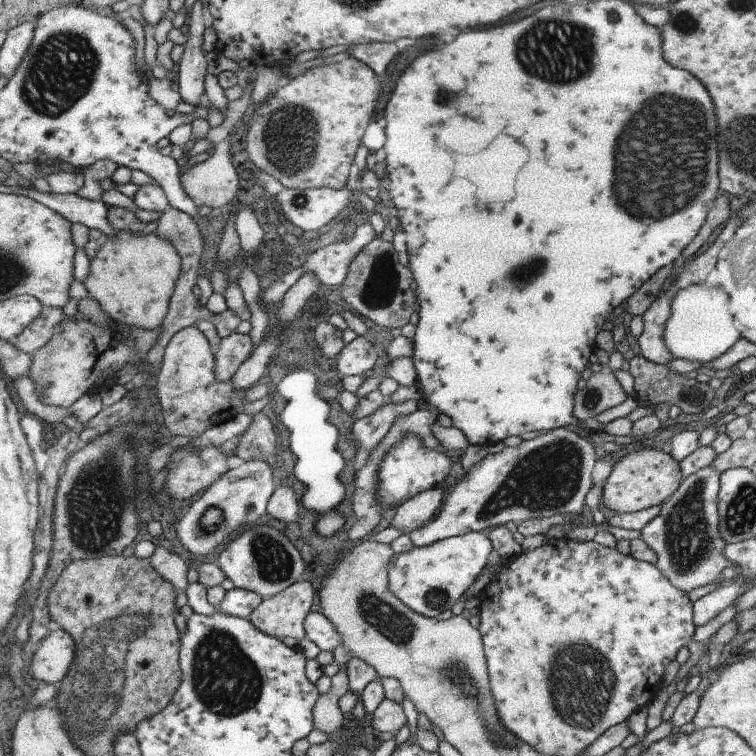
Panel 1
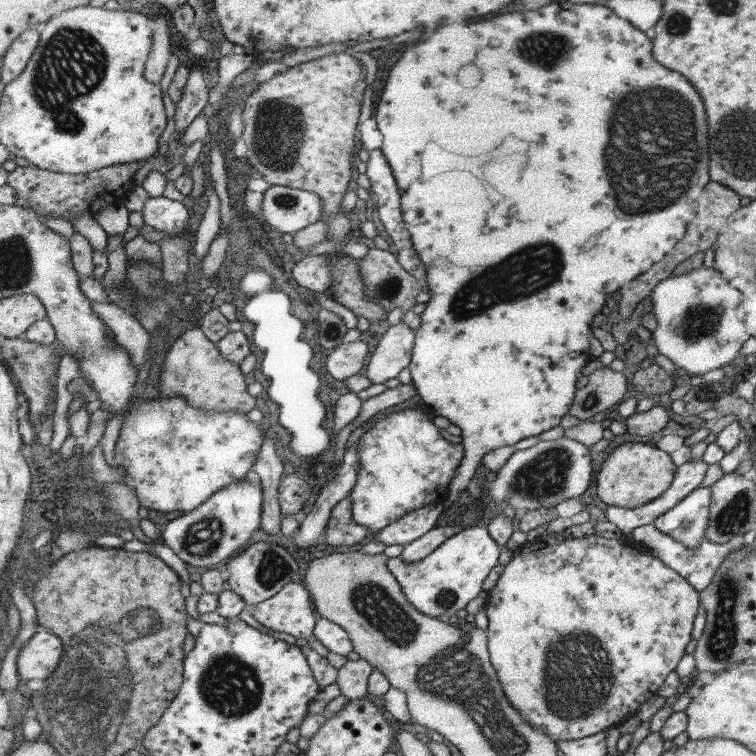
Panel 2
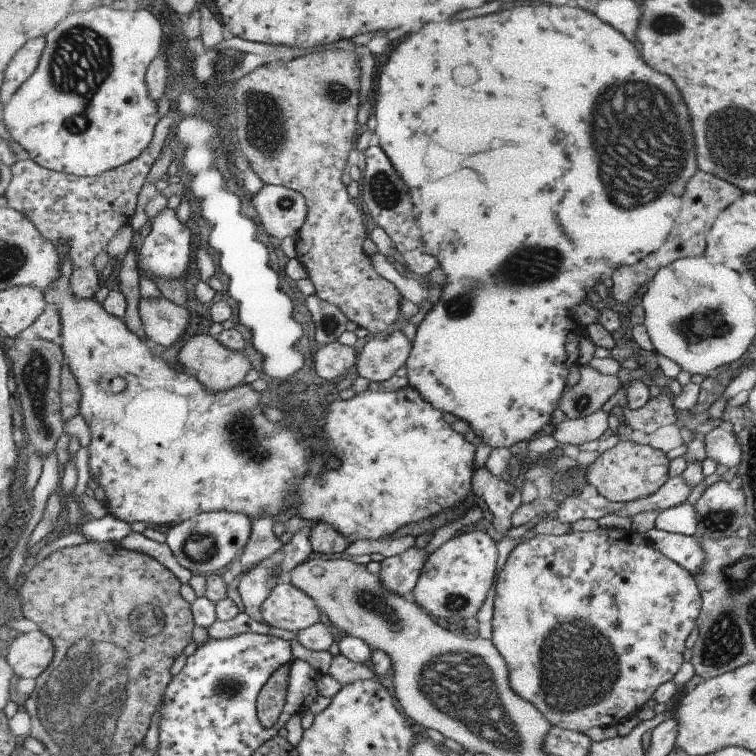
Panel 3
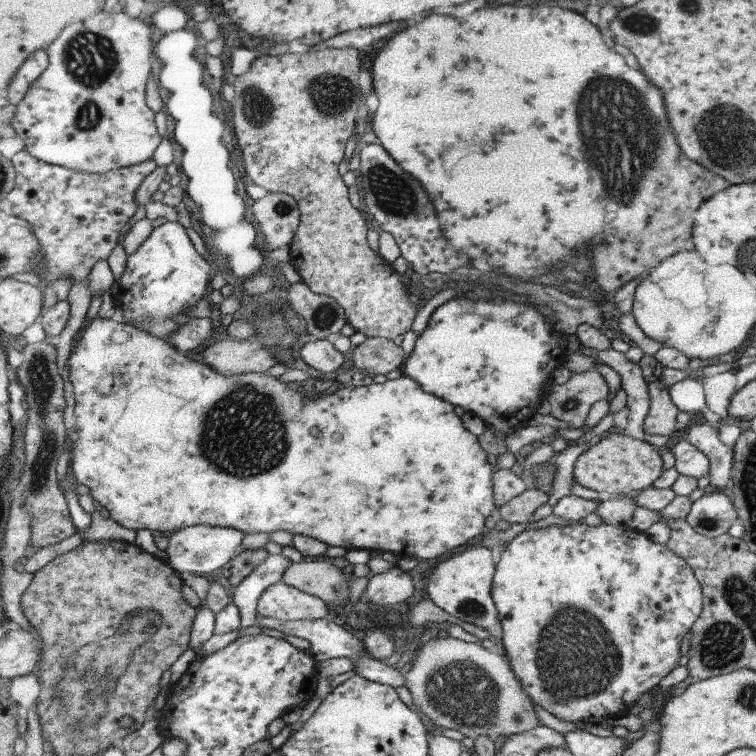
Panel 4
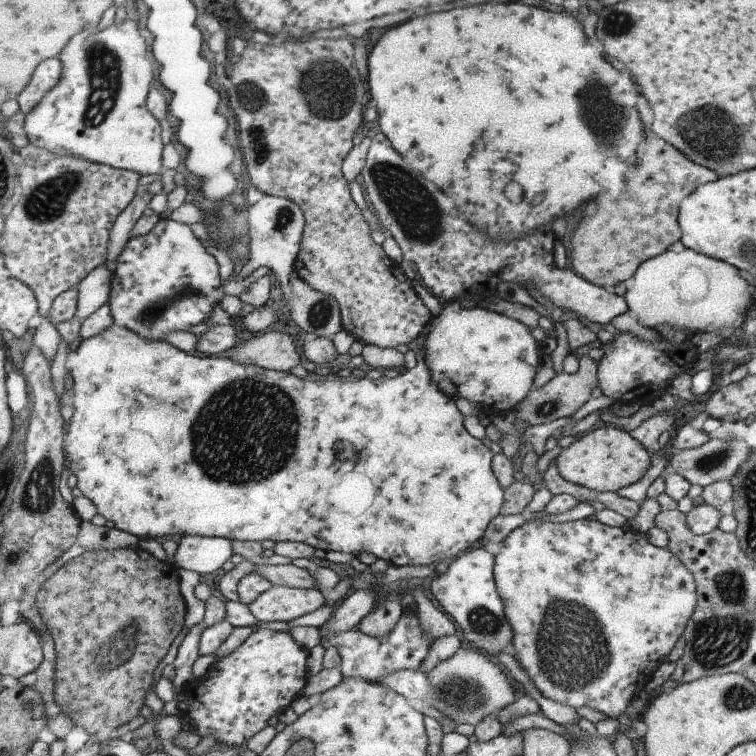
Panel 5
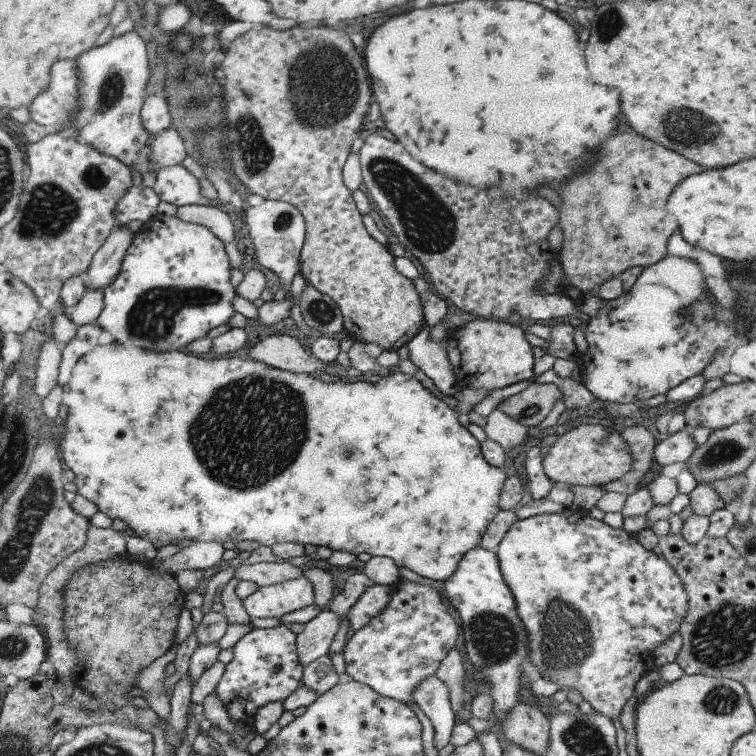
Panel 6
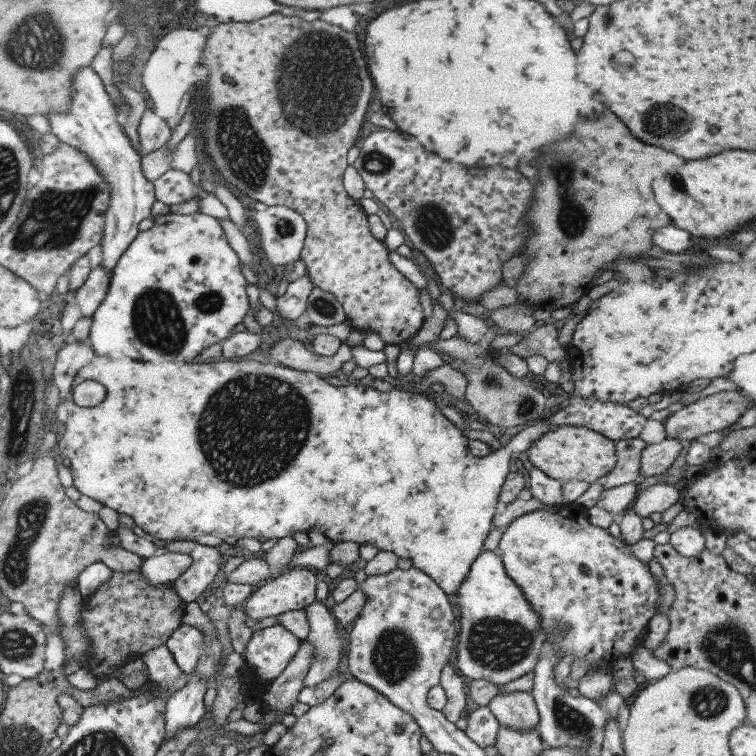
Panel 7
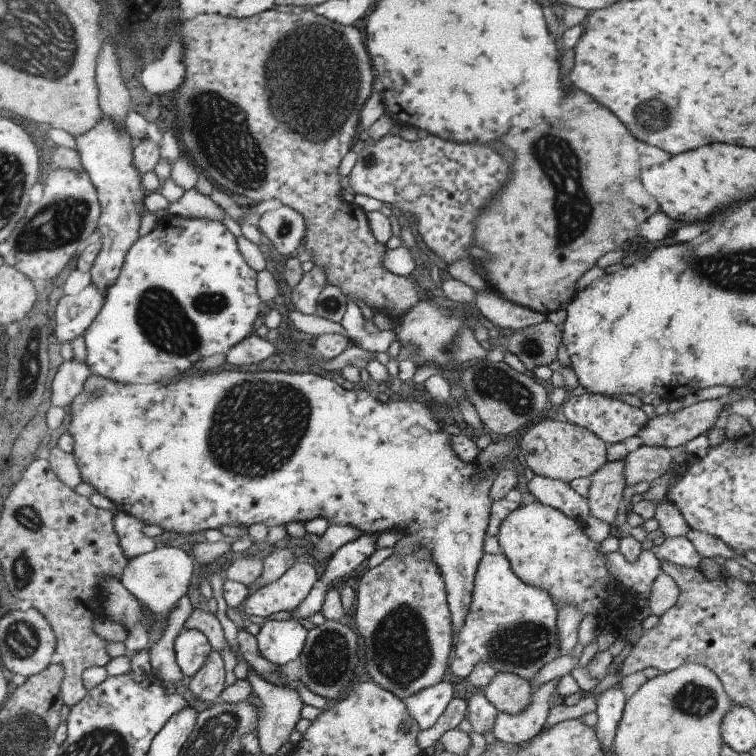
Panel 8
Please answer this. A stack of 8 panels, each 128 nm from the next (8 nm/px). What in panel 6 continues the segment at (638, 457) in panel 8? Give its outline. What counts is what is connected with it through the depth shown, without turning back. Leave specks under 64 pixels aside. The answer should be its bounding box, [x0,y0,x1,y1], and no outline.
[654,431,696,466]

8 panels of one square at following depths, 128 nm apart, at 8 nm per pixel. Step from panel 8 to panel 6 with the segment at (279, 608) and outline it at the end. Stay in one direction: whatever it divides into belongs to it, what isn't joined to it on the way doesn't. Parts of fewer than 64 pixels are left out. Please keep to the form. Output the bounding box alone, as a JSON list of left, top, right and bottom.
[244,577,323,625]

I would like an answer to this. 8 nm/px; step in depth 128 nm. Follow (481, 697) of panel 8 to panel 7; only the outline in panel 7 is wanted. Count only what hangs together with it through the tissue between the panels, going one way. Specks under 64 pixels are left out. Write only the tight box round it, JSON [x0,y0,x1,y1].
[466,707,502,748]

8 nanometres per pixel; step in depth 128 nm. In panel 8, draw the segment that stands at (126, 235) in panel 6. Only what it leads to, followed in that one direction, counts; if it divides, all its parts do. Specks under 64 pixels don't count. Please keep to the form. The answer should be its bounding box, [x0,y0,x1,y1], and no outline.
[53,282,106,344]

